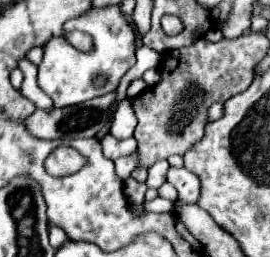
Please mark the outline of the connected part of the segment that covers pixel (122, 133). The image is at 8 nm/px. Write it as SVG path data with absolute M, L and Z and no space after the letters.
M124 98L118 106L118 110L114 112L114 122L112 122L112 128L110 128L110 134L118 140L126 140L134 134L134 128L136 128L136 116L134 116L134 110L130 110L130 102L128 98Z

